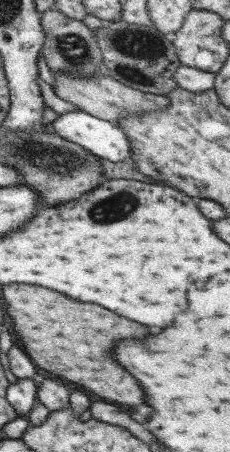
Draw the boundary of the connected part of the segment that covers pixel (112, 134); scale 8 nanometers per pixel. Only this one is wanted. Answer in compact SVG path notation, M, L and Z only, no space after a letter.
M80 110L58 114L48 130L74 142L108 161L131 161L131 145L124 132L113 122L92 117Z

